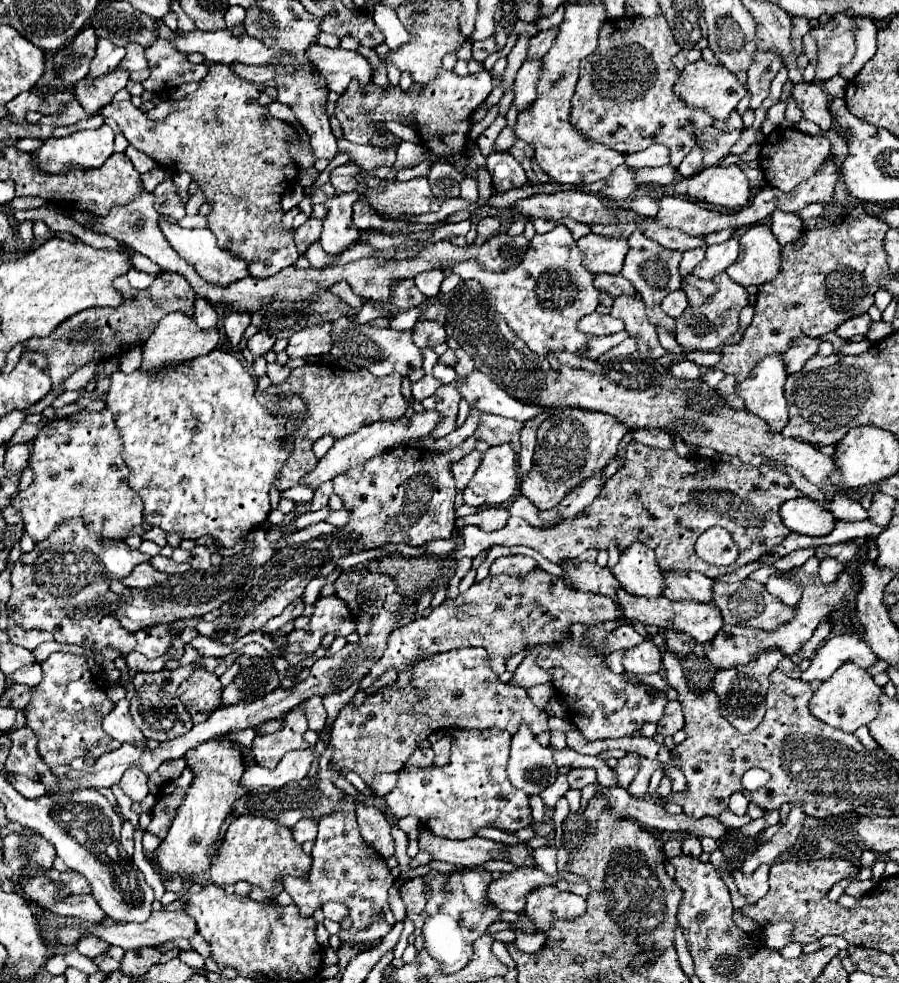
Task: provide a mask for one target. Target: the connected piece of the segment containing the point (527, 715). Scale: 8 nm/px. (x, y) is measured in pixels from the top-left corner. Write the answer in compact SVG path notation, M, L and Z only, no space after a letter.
M482 647L454 649L454 651L434 655L426 661L418 661L418 665L412 673L412 681L406 685L406 689L396 691L394 685L390 685L390 687L380 689L376 695L368 697L366 703L360 707L354 707L352 703L348 703L340 711L336 721L332 723L332 739L330 739L330 743L334 747L332 761L344 771L356 771L364 779L364 783L370 785L372 779L384 771L400 771L406 765L408 757L418 747L418 743L422 739L426 739L432 731L450 729L450 727L458 727L458 729L492 729L492 727L496 727L496 729L502 729L502 731L508 731L510 735L514 735L520 721L530 725L530 729L534 733L548 731L548 715L532 703L526 689L510 687L510 685L502 683L496 673L492 673L492 669L488 665L488 653Z

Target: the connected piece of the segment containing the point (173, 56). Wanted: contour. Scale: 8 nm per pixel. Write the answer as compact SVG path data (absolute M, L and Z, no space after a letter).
M156 39L156 43L148 47L148 65L150 77L142 83L142 87L152 93L162 93L164 89L174 89L190 81L200 81L208 73L206 65L190 63L188 57L174 49L168 39Z

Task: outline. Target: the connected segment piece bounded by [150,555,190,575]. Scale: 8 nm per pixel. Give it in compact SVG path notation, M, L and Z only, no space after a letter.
M156 555L156 557L150 561L150 565L152 565L154 569L158 569L158 571L168 573L168 575L184 573L184 571L188 571L188 569L190 569L190 565L188 565L188 563L176 563L174 559L170 559L170 557L162 557L162 555Z

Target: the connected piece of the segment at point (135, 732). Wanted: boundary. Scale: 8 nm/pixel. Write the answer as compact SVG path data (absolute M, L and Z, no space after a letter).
M120 699L114 709L104 717L104 723L102 723L104 731L114 737L116 741L124 743L124 741L130 741L138 747L144 747L144 735L142 731L134 725L132 717L130 717L130 701L128 699Z

